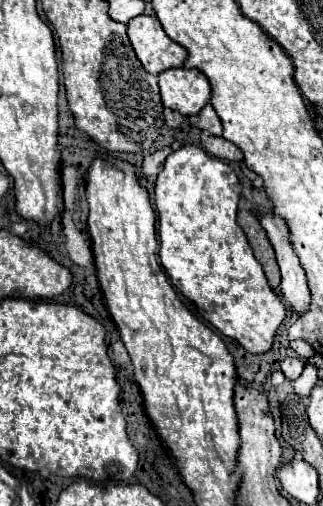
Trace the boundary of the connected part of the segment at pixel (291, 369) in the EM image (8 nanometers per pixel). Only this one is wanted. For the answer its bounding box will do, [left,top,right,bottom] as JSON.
[280,356,304,380]

